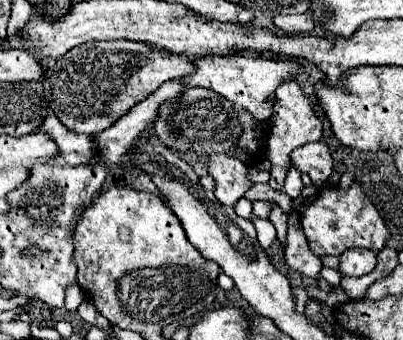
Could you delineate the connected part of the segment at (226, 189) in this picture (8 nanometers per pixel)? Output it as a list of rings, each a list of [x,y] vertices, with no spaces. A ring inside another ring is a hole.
[[[213,156],[207,160],[209,174],[215,178],[217,188],[215,196],[225,206],[235,206],[237,200],[251,188],[249,178],[245,176],[245,164],[231,156]]]

